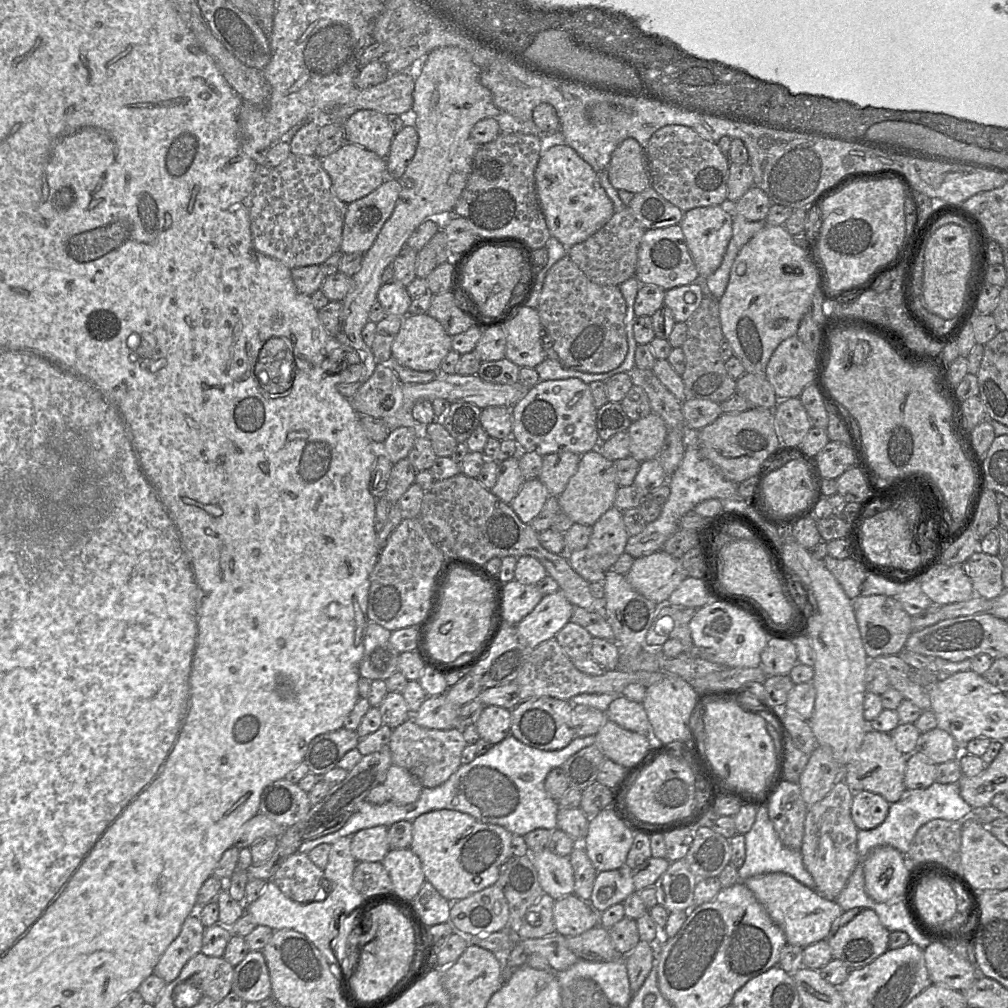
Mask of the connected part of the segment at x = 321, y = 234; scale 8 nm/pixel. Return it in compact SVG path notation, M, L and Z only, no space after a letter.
M292 152L267 179L256 184L250 209L250 229L253 244L259 252L275 258L288 268L321 265L334 252L340 250L347 204L333 193L331 180L317 156L296 155Z

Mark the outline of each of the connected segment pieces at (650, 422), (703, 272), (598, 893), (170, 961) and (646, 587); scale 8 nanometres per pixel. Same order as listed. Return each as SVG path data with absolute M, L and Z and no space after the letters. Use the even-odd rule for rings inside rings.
M654 412L634 421L628 428L630 456L639 462L653 459L659 453L667 434L667 426Z
M718 205L697 207L684 212L679 225L700 278L706 279L720 266L732 236L733 216Z
M624 864L618 869L597 873L589 903L601 913L612 905L623 903L633 892L632 869Z
M192 913L185 919L180 933L161 955L155 967L155 973L166 983L175 980L185 964L201 952L204 930L198 913Z
M659 550L635 558L625 577L645 598L657 605L663 605L687 575L681 557Z

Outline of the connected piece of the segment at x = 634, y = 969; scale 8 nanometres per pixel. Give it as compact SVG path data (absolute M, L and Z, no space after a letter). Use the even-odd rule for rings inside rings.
M640 940L633 951L625 956L630 990L636 994L654 966L654 950L650 943Z

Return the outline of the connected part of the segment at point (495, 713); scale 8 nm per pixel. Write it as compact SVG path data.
M485 706L475 724L480 738L494 745L510 734L510 720L511 710Z

